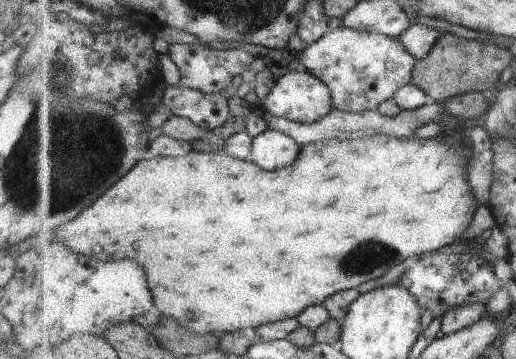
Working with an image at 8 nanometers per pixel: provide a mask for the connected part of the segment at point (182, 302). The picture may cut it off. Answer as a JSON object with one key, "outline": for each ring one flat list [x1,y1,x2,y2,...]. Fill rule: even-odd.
{"outline":[[375,135,375,137,364,137,354,140,329,139,329,141,311,143,311,145,307,145,307,147,303,146,301,157,297,160,295,165,287,167,287,169,275,171,264,170,263,167,255,165,255,163,250,160,239,159,229,154,227,151,197,152,193,150,189,155,173,159,169,159,167,156,152,157,149,160,140,161,123,179,121,179,119,183,116,183,113,189,109,189,105,195,102,195,99,201,96,201,91,207,88,207,81,213,81,215,79,215,79,217,73,219,67,227,63,227,63,229,65,229,63,235,61,235,61,229,59,229,59,233,54,235,54,237,56,237,61,243,65,241,67,247,73,247,75,253,83,253,83,255,95,258,96,260,107,262,108,260,119,261,130,259,139,262,148,271,149,285,156,298,156,307,161,311,161,313,164,315,171,315,171,317,178,319,179,323,183,327,189,328,192,331,203,334,214,334,218,337,224,333,229,333,229,331,241,331,247,329,247,327,254,327,257,330,259,327,263,327,269,323,298,318,305,309,308,309,308,307,324,305,324,303,336,293,355,289,359,287,359,285,367,283,367,281,379,279,379,277,387,275,395,265,401,265,403,261,407,261,407,259,411,259,411,257,415,257,415,255,423,256,427,255,427,253,435,253,435,251,439,251,439,249,443,249,443,247,447,247,447,245,459,241,459,239,467,233,467,229,471,227,471,223,473,223,473,219,475,219,475,213,477,213,477,209,480,207,479,201,477,201,475,193,473,193,473,187,471,187,471,183,469,183,469,169,467,169,468,163,469,159,467,159,467,153,465,153,465,151,463,151,459,146,455,146,454,150,453,146,451,147,451,145,447,145,447,143,439,143,439,141,436,141,435,139,399,139,399,137,389,137,389,135]]}

